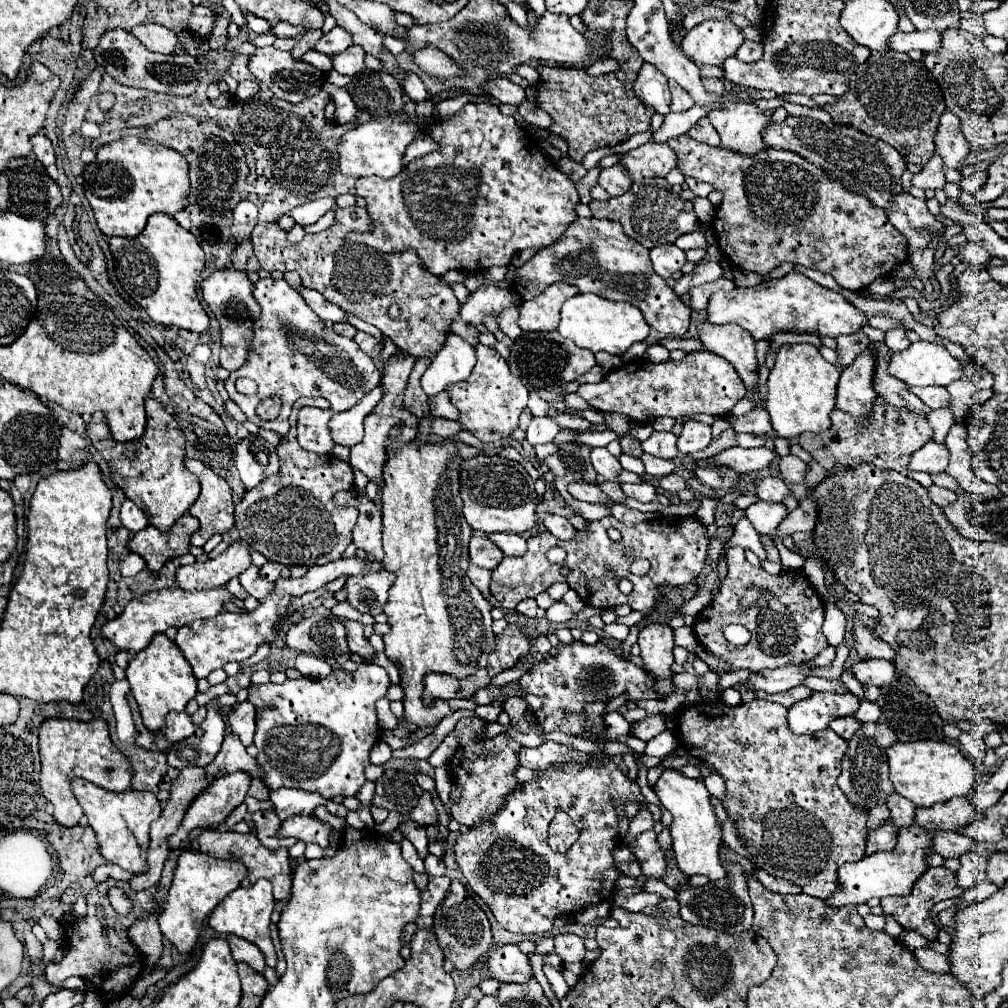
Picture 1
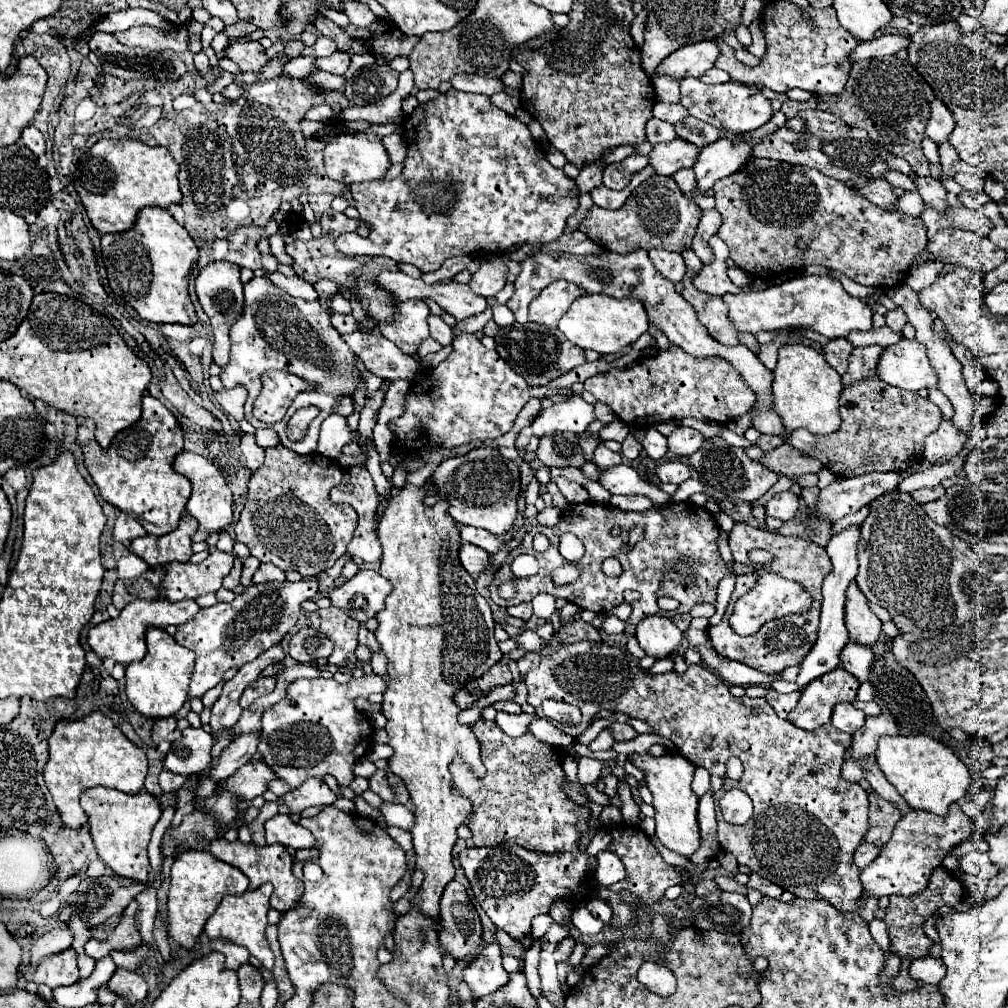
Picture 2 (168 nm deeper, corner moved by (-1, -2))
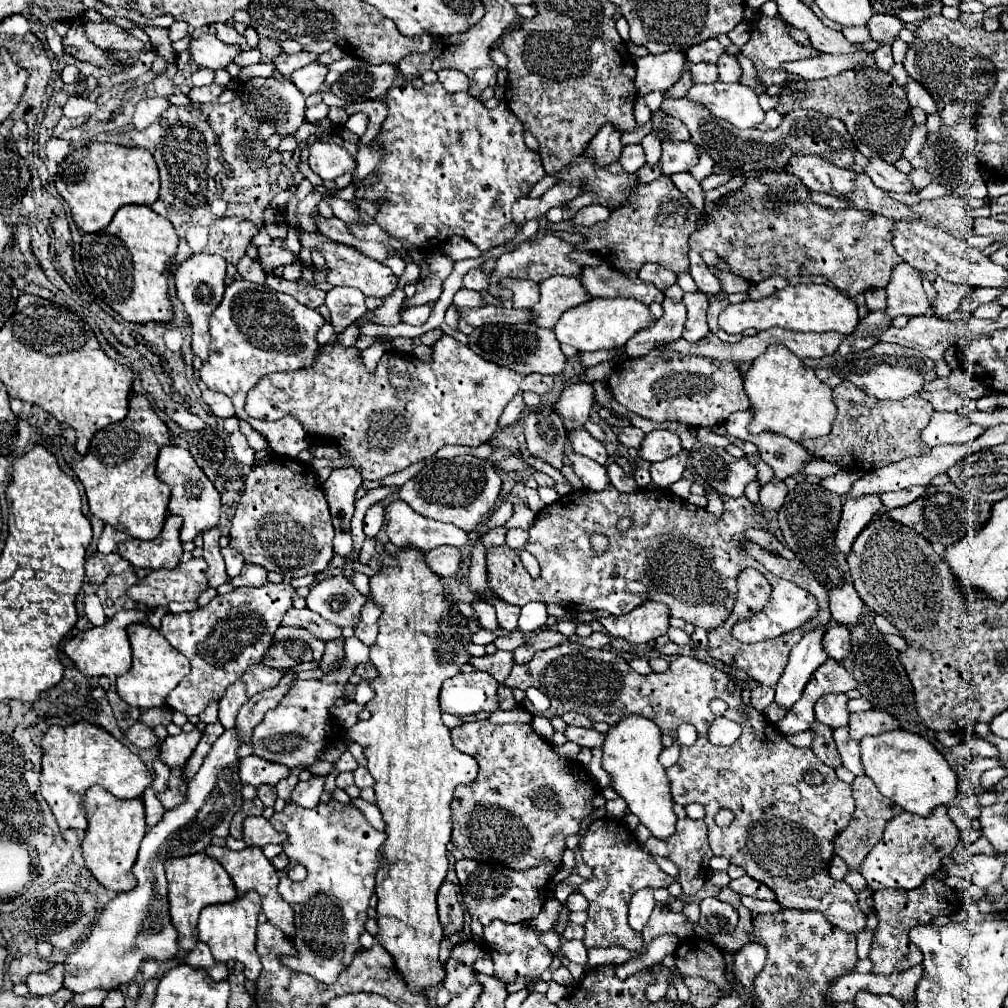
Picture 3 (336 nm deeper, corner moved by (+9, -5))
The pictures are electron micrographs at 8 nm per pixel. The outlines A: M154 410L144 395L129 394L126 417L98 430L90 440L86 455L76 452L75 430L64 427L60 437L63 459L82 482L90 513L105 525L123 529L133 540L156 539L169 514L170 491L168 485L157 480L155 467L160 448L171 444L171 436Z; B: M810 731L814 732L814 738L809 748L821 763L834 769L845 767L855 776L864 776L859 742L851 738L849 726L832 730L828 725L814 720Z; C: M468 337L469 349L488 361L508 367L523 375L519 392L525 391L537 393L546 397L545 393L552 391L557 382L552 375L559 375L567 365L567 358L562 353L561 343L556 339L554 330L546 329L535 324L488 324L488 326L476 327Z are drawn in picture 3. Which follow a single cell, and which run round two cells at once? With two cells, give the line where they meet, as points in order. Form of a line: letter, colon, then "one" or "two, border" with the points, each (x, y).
A: one
B: two, border (833, 730), (832, 738), (843, 766)
C: two, border (523, 376), (531, 372), (539, 372), (551, 376)

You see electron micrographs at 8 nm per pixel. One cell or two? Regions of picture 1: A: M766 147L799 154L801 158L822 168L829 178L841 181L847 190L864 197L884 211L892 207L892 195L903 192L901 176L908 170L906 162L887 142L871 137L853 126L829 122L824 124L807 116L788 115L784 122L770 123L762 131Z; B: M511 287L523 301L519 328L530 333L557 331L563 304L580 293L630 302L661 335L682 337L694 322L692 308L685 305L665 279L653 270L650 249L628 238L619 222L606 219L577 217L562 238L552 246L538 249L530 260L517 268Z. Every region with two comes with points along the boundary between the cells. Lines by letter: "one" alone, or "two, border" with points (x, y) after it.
A: one
B: two, border (580, 292), (574, 285), (564, 281), (554, 281), (534, 297), (523, 302)

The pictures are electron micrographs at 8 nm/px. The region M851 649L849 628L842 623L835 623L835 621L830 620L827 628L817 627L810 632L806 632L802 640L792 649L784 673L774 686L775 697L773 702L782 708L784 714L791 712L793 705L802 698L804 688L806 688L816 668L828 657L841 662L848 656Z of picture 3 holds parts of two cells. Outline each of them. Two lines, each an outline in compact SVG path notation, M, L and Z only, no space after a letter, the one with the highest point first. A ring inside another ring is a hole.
M830 620L822 638L822 648L832 660L844 660L852 649L849 628Z
M817 627L806 632L802 640L794 646L784 673L775 684L774 703L784 714L791 712L793 705L802 698L804 688L816 668L828 658L822 648L825 627Z

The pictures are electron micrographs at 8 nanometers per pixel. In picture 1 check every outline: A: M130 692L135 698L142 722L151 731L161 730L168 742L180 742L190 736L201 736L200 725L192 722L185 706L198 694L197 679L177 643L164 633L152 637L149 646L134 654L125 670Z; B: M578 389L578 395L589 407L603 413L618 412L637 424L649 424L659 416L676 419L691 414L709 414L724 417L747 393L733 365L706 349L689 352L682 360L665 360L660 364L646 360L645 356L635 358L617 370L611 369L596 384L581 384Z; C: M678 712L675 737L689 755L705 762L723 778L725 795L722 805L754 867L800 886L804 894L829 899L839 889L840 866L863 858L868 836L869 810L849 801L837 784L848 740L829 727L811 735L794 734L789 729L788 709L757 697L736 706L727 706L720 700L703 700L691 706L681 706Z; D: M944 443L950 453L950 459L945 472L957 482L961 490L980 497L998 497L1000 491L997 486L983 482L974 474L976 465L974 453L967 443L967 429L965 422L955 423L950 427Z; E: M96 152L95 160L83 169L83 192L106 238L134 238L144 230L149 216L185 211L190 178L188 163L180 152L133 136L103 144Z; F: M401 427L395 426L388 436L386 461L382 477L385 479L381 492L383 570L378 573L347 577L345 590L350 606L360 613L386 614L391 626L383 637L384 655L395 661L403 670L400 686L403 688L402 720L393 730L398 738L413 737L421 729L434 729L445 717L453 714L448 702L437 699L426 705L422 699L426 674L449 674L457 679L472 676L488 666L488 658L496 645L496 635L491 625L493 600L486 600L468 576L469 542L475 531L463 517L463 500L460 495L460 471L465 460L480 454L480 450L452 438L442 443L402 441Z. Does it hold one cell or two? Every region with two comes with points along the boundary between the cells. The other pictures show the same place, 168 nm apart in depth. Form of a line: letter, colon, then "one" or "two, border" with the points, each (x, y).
A: two, border (184, 711), (169, 711), (164, 717), (164, 725), (161, 730)
B: one
C: one
D: one
E: one
F: two, border (384, 569), (390, 571), (395, 578), (387, 590), (383, 612)

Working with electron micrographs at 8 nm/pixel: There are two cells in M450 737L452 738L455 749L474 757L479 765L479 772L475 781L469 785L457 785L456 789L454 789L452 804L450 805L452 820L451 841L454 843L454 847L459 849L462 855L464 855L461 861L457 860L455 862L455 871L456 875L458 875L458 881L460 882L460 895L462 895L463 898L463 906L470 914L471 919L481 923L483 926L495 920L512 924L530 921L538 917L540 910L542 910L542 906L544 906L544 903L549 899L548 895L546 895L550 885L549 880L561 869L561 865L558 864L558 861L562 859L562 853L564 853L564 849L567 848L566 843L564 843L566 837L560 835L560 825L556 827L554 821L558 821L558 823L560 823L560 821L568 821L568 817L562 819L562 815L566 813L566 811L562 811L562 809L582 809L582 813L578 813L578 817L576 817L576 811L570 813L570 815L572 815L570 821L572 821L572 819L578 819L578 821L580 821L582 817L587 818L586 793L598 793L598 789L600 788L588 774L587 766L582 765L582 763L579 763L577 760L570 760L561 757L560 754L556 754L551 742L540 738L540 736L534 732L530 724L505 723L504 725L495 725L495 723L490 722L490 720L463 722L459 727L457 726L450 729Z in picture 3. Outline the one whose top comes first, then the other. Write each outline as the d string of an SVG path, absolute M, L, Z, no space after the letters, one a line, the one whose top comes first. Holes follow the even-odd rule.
M490 720L463 722L459 727L450 729L450 737L455 749L466 753L478 762L479 772L474 782L469 785L457 785L452 798L451 841L459 849L464 858L476 862L493 862L509 867L514 871L524 871L542 865L544 862L558 864L562 853L566 849L564 835L560 835L560 825L556 827L554 821L568 821L562 819L566 811L562 809L582 809L570 813L572 819L587 818L586 793L598 793L599 786L588 774L587 766L577 760L561 757L554 752L551 742L540 738L530 724L505 723L495 725Z
M468 858L455 862L455 871L460 882L463 906L473 921L488 925L499 920L504 923L522 923L538 917L548 898L550 881L561 869L561 865L544 862L524 871L514 871L493 862L476 862Z

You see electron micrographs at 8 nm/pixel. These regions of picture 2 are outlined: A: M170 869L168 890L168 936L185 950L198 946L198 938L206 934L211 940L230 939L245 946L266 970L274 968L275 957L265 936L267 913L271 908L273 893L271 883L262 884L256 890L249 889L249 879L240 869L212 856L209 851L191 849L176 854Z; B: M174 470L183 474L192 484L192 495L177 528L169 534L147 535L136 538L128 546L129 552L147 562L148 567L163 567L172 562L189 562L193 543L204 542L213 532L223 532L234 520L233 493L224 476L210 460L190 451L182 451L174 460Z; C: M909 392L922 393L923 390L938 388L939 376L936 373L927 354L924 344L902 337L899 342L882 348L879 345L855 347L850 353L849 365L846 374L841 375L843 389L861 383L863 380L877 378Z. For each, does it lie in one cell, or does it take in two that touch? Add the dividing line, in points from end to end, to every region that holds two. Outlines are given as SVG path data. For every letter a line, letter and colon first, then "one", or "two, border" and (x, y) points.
A: two, border (248, 889), (240, 894), (229, 892), (207, 918), (203, 932)
B: two, border (185, 513), (188, 513), (197, 522), (196, 531), (190, 538), (192, 543)
C: two, border (885, 349), (877, 362), (877, 376)

